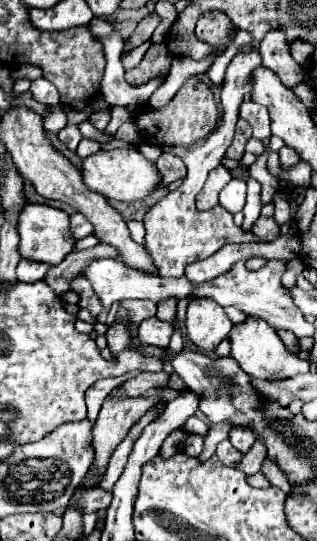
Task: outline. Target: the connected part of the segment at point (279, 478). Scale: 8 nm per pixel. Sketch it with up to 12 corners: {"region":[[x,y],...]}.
{"region":[[270,458],[264,459],[261,472],[272,486],[286,494],[291,486],[286,475]]}

